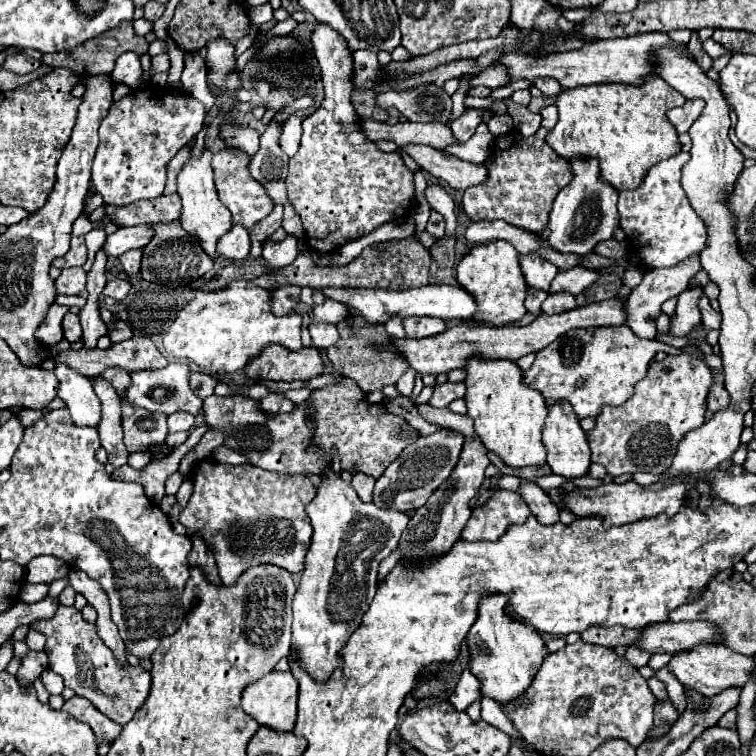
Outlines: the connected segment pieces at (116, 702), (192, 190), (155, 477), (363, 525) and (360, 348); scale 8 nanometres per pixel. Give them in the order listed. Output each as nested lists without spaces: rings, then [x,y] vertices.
[[[58,605],[52,619],[38,619],[36,623],[32,623],[32,629],[46,635],[44,651],[48,655],[48,665],[54,673],[64,677],[64,685],[74,689],[76,695],[92,701],[96,709],[100,709],[118,725],[126,725],[132,715],[144,705],[144,699],[148,699],[152,685],[150,673],[142,667],[132,665],[118,667],[112,651],[96,635],[96,625],[84,621],[82,613],[76,607]]]
[[[204,149],[200,157],[190,157],[188,163],[182,167],[182,171],[178,175],[178,195],[182,199],[182,217],[180,217],[182,227],[200,241],[202,249],[210,257],[216,257],[216,241],[224,233],[230,231],[232,221],[230,221],[230,211],[220,203],[220,199],[216,195],[210,149]]]
[[[202,423],[198,427],[194,427],[190,431],[190,437],[176,449],[172,449],[166,457],[162,459],[152,459],[144,469],[132,469],[130,465],[122,465],[118,469],[112,471],[112,477],[114,479],[120,479],[120,481],[140,481],[144,485],[144,491],[148,495],[148,499],[152,499],[156,505],[162,501],[164,497],[164,483],[166,479],[176,473],[178,469],[178,463],[182,459],[184,453],[188,453],[190,449],[194,449],[194,445],[200,441],[200,437],[208,431],[208,425]]]
[[[330,467],[324,471],[322,485],[306,507],[306,513],[312,521],[314,535],[292,603],[292,653],[308,675],[324,683],[340,667],[340,651],[376,595],[380,561],[396,549],[400,533],[410,519],[396,509],[380,509],[374,503],[360,501],[352,485],[336,477]]]
[[[354,317],[348,321],[340,321],[338,331],[340,331],[340,339],[336,345],[326,349],[326,355],[334,365],[334,369],[360,383],[360,389],[364,393],[382,389],[386,385],[394,385],[408,371],[408,361],[404,359],[404,355],[396,355],[392,351],[392,343],[396,339],[386,333],[384,325],[364,323],[364,319]]]

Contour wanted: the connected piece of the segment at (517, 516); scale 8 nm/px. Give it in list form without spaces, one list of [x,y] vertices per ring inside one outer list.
[[[496,489],[484,505],[472,511],[460,539],[498,541],[512,523],[524,523],[528,515],[528,505],[516,491]]]

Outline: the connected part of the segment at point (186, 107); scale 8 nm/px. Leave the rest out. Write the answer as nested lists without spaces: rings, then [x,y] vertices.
[[[146,85],[144,89],[136,89],[120,101],[114,101],[108,115],[100,123],[100,145],[92,165],[92,183],[104,197],[104,203],[130,205],[138,199],[160,197],[166,183],[166,165],[202,129],[204,117],[206,107],[192,95],[172,93],[154,85]]]

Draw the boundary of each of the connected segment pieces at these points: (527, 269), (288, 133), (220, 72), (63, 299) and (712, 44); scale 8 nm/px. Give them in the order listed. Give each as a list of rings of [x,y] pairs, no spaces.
[[[538,253],[522,255],[520,257],[520,267],[522,267],[522,273],[524,273],[528,285],[536,287],[540,291],[546,291],[546,293],[548,293],[548,287],[550,287],[552,279],[558,273],[558,269],[552,263],[548,263],[546,259],[542,259]]]
[[[290,115],[290,117],[284,121],[284,129],[282,129],[282,135],[280,135],[280,147],[284,149],[284,153],[286,153],[288,157],[292,157],[292,155],[300,149],[300,135],[302,135],[300,117]]]
[[[218,39],[218,41],[210,41],[206,45],[208,49],[208,55],[206,55],[206,61],[208,61],[208,79],[212,83],[212,89],[214,93],[218,93],[218,89],[226,89],[230,95],[234,93],[236,87],[240,87],[240,77],[238,73],[232,73],[232,67],[234,67],[234,45],[224,41],[224,39]]]
[[[57,295],[55,302],[59,305],[76,306],[81,309],[85,306],[86,299],[79,295]]]
[[[712,38],[706,39],[706,41],[702,43],[702,49],[704,49],[712,59],[718,59],[718,57],[722,57],[722,55],[734,55],[734,53],[730,53],[728,49],[720,47]]]

